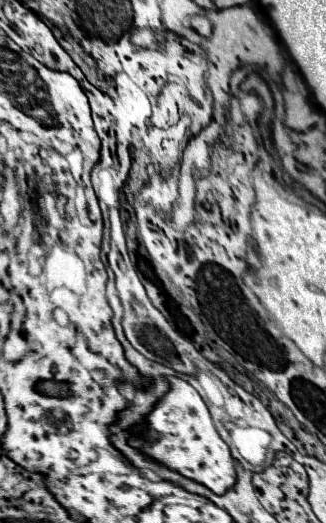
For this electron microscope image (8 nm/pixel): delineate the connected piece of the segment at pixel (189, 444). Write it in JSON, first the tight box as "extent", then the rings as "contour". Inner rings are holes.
{"extent":[129,376,235,494],"contour":[[[171,376],[171,390],[159,400],[155,410],[149,414],[149,428],[155,432],[153,438],[131,436],[129,444],[143,450],[149,458],[159,460],[171,470],[205,484],[215,494],[223,494],[235,484],[235,468],[233,458],[229,454],[229,446],[217,434],[211,414],[199,396],[199,392],[185,380]]]}

